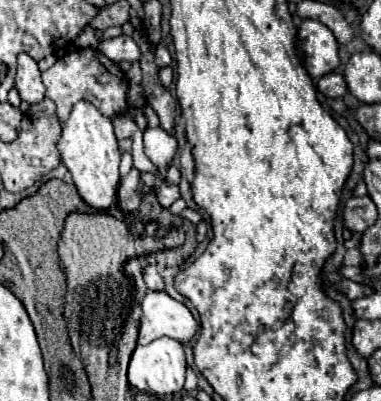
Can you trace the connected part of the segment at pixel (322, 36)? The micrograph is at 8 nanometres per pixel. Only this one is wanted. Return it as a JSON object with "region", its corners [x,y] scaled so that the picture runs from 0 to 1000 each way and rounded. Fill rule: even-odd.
{"region":[[[790,50],[780,90],[801,130],[801,170],[822,195],[843,195],[890,165],[890,110],[853,60]]]}

